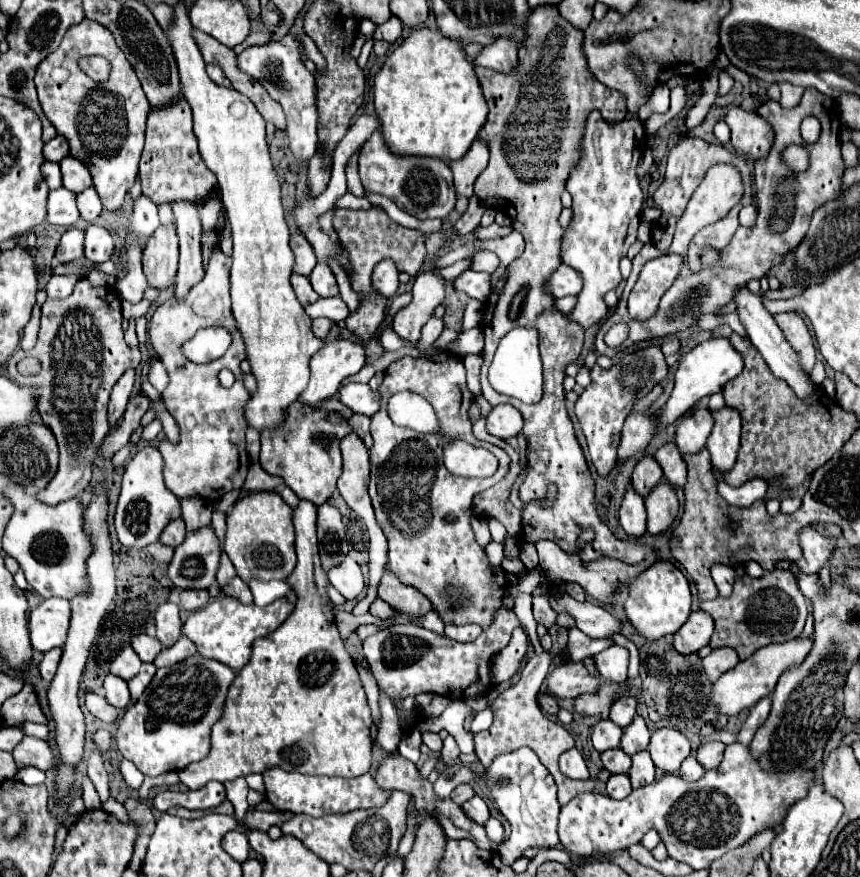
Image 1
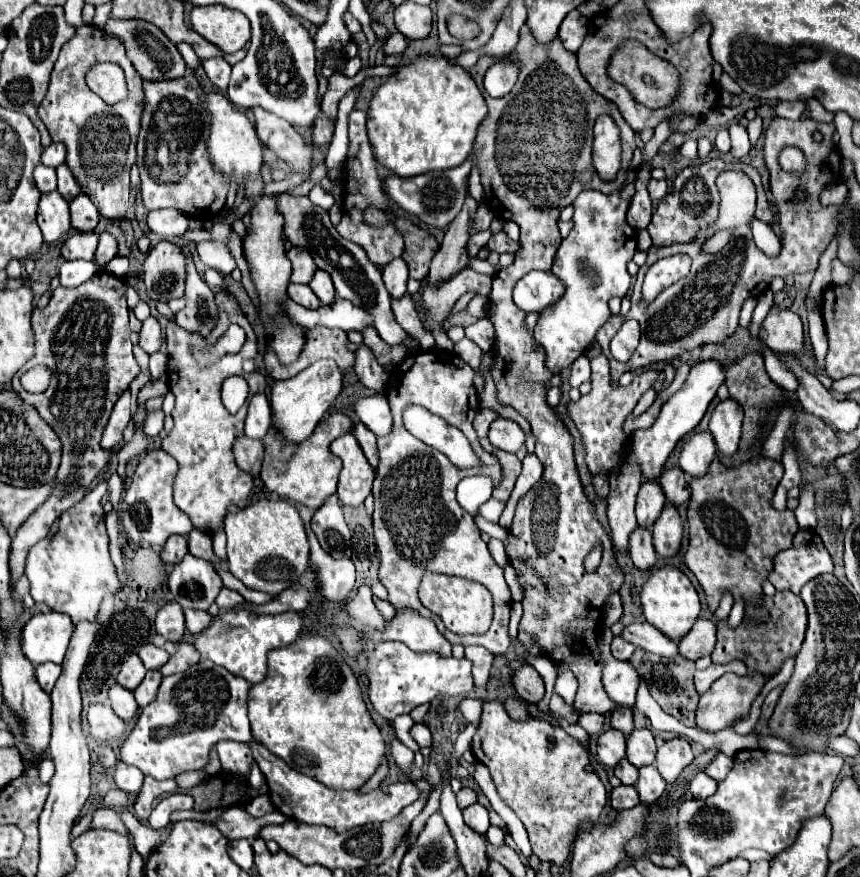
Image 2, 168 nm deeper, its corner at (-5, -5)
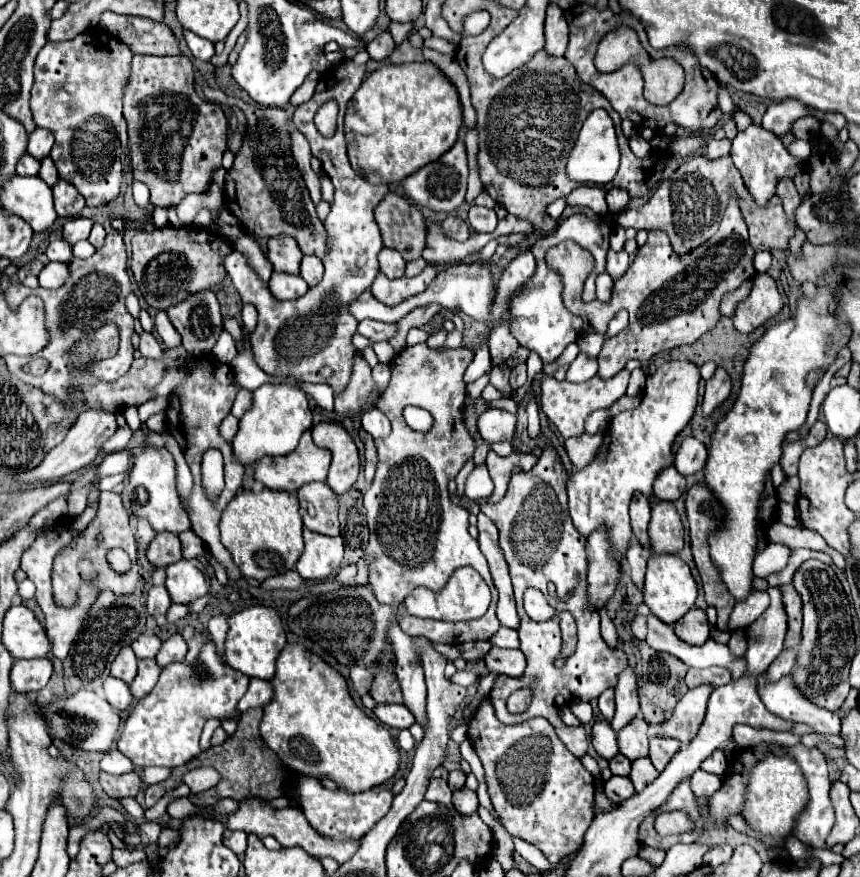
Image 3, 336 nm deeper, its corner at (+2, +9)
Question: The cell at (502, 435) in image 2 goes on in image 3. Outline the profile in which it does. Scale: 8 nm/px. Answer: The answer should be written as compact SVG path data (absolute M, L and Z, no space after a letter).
M488 408L480 418L478 418L478 430L484 440L488 442L500 442L500 440L512 440L516 428L516 416L498 410L498 408Z

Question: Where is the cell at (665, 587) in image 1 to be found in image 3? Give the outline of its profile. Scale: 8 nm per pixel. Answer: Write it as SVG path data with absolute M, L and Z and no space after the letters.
M652 554L650 556L646 580L644 580L644 604L650 608L654 616L658 616L666 624L674 624L694 606L696 594L698 594L698 588L686 562L682 562L676 554Z

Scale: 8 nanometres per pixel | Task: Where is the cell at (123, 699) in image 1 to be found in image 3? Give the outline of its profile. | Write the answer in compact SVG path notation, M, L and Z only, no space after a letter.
M108 676L104 680L104 692L106 692L106 700L112 704L112 708L116 710L126 710L132 704L132 694L126 682L122 682L120 678Z

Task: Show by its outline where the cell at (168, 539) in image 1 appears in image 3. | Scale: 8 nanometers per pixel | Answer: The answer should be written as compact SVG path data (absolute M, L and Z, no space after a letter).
M174 532L156 534L156 538L148 546L146 556L158 568L164 568L164 566L168 566L172 562L178 562L182 558L178 534L174 534Z

